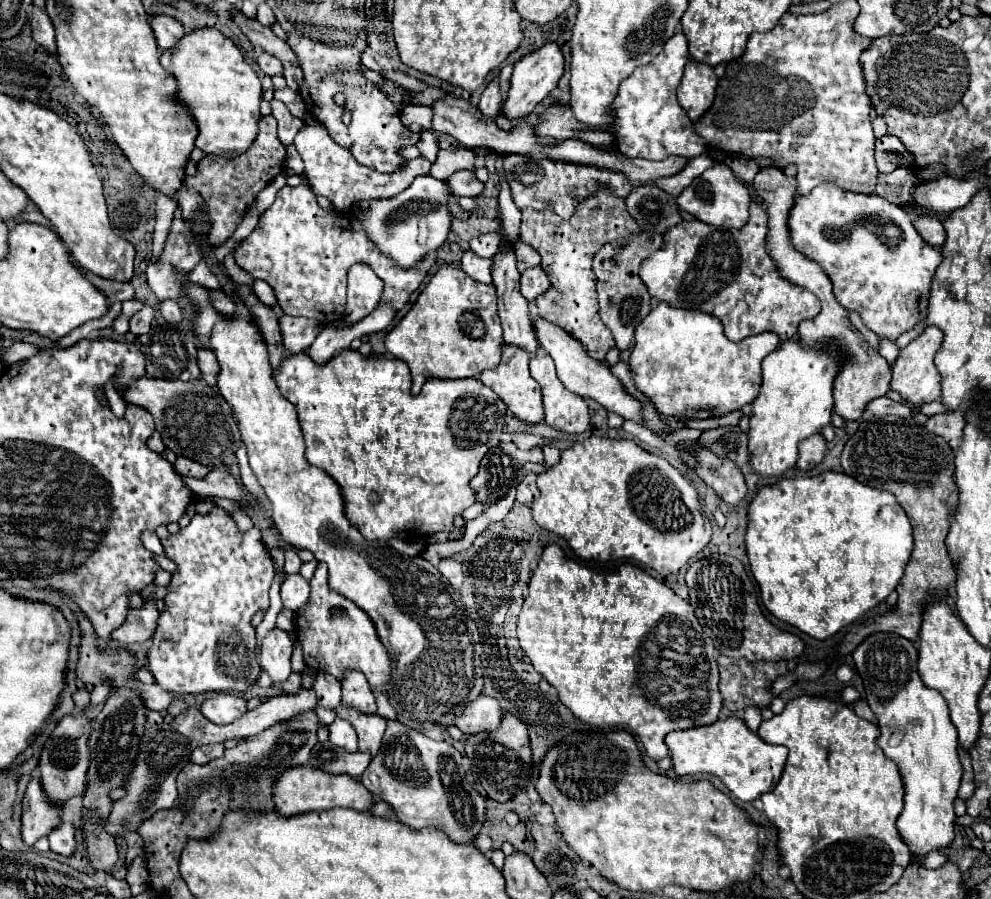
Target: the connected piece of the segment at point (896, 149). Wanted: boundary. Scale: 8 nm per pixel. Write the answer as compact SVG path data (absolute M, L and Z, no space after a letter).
M885 134L883 138L877 140L875 146L875 158L877 158L877 168L879 172L893 172L901 166L911 166L913 156L905 150L899 138Z

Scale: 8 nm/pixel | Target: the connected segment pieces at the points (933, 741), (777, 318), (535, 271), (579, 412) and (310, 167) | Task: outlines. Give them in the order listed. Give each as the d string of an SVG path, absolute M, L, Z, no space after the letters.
M871 634L865 638L859 648L853 652L853 662L863 678L865 684L865 700L875 712L879 720L881 736L877 744L887 752L887 756L899 766L905 784L905 808L897 818L899 836L911 848L913 862L921 864L929 852L943 850L953 842L953 826L955 826L955 812L953 802L957 798L959 782L961 782L961 762L957 756L957 730L949 718L949 708L943 696L923 684L917 672L917 650L913 642L901 638L899 634Z
M753 202L749 208L749 222L745 228L715 228L709 224L701 224L699 220L675 224L663 234L663 246L653 252L641 264L641 280L647 284L651 298L659 302L667 302L673 308L691 308L701 310L705 314L717 316L723 324L725 336L731 342L739 342L747 336L761 332L775 332L781 340L787 340L797 334L799 322L813 318L821 312L821 304L815 294L791 284L785 280L767 254L767 232L769 232L769 216L761 204Z
M535 266L535 268L529 268L521 274L521 294L533 302L537 300L537 296L545 294L549 290L549 280L547 280L547 274L543 272L541 266Z
M537 354L531 358L531 376L539 382L543 390L543 408L545 422L567 434L581 434L589 428L589 410L587 402L573 392L563 388L561 380L555 374L555 364L551 356Z
M307 123L299 130L299 134L295 136L293 146L297 148L299 156L305 162L305 176L307 176L313 192L317 196L329 198L331 204L341 212L349 210L353 206L353 202L395 196L395 194L407 190L417 176L429 174L429 168L431 168L431 162L421 156L421 158L415 158L415 160L407 160L405 168L401 168L399 172L381 174L377 170L371 170L371 168L359 164L347 148L335 144L329 138L329 134L327 134L327 130L324 127Z

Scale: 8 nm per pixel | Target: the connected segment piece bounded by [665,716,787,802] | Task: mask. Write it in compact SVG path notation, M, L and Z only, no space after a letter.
M737 716L717 720L711 726L671 732L665 736L665 744L669 748L673 770L677 776L693 774L717 776L743 802L751 802L761 794L771 792L779 782L787 760L785 746L771 746L763 742L755 732L749 732L745 728L745 722Z

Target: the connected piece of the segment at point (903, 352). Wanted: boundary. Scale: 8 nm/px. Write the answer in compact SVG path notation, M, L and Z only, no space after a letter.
M927 326L915 340L911 340L905 348L899 350L899 356L897 356L895 364L891 366L891 370L893 370L891 390L899 392L903 400L907 400L911 404L925 404L925 402L933 402L941 396L941 376L933 364L933 356L941 348L941 340L943 340L943 332L935 326Z

